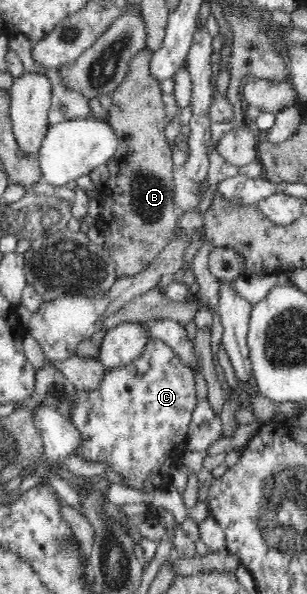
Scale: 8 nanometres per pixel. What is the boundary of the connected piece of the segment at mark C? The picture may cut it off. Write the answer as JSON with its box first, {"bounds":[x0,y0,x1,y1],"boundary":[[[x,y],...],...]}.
{"bounds":[68,338,198,491],"boundary":[[[155,338],[144,345],[143,351],[131,363],[103,371],[104,379],[97,389],[76,391],[77,400],[68,418],[78,431],[78,439],[83,435],[83,447],[79,453],[91,461],[107,461],[111,469],[123,475],[133,489],[155,491],[163,487],[151,487],[151,483],[172,483],[169,469],[173,461],[173,449],[185,441],[191,413],[198,400],[193,374],[192,369],[182,362],[170,344]]]}

